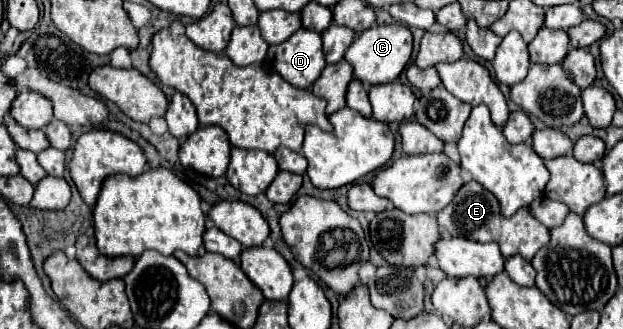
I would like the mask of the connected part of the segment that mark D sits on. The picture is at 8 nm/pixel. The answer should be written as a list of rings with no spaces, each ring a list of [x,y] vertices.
[[[300,28],[282,44],[270,46],[268,54],[274,70],[296,88],[308,88],[326,66],[320,34]]]

